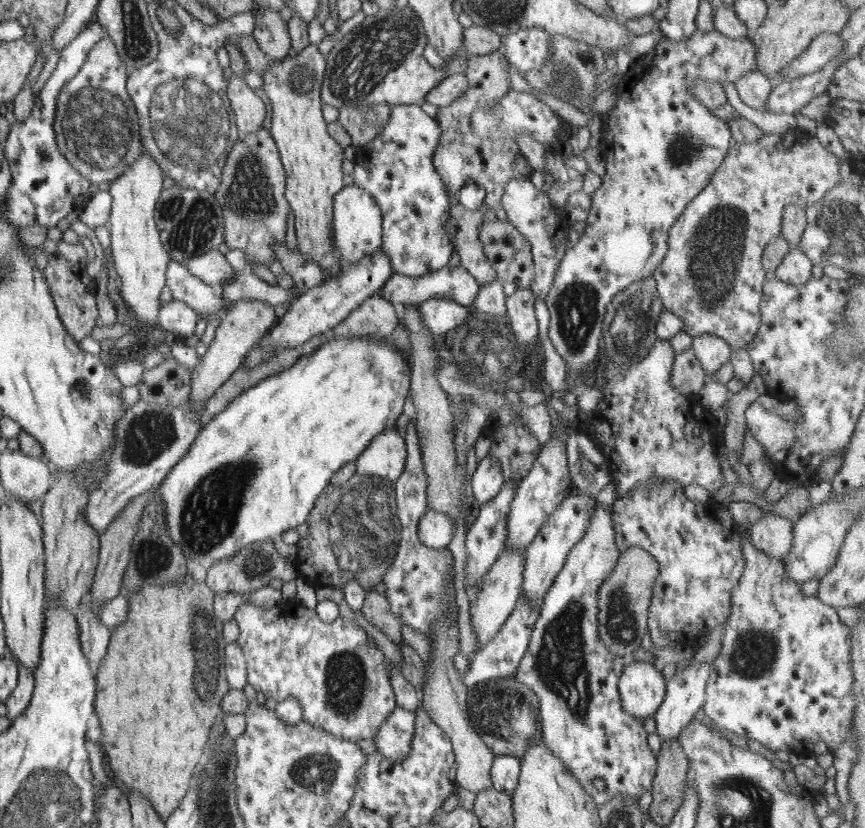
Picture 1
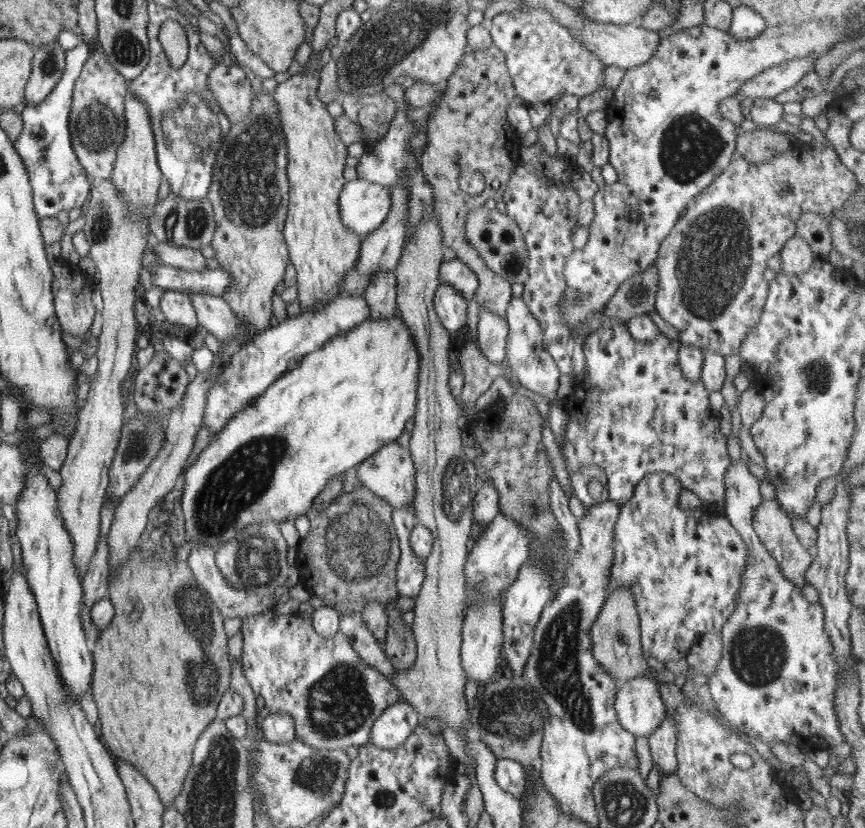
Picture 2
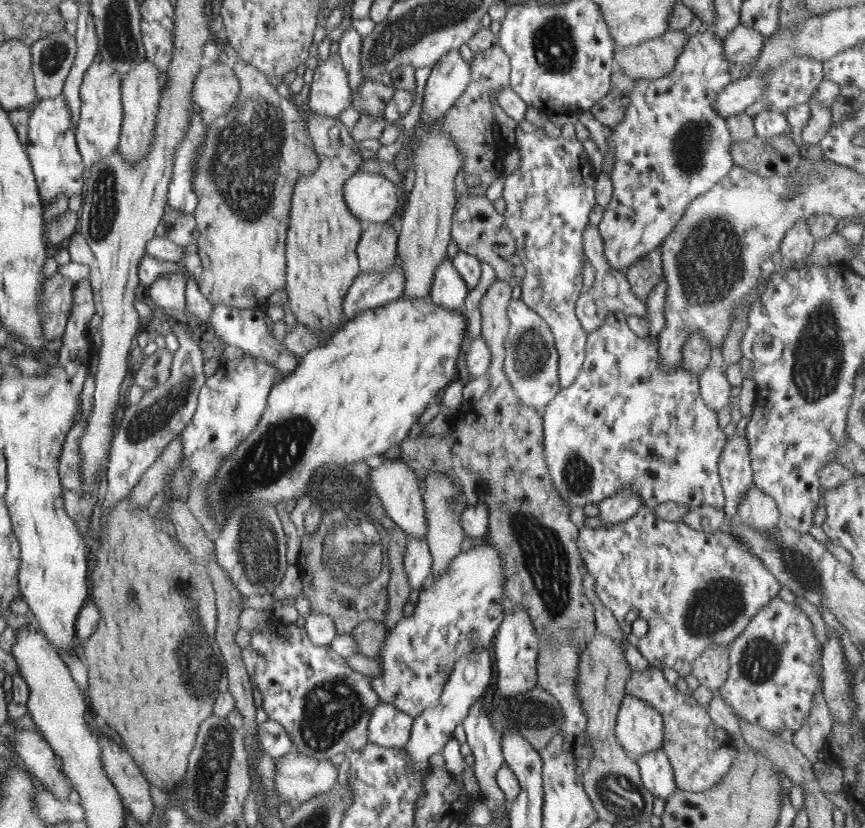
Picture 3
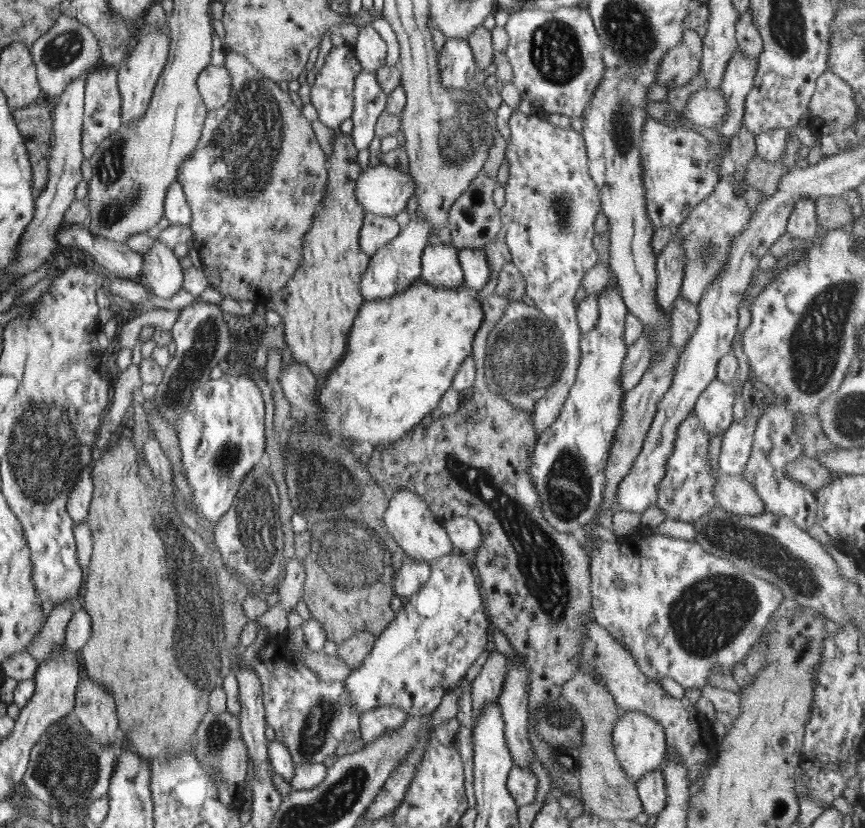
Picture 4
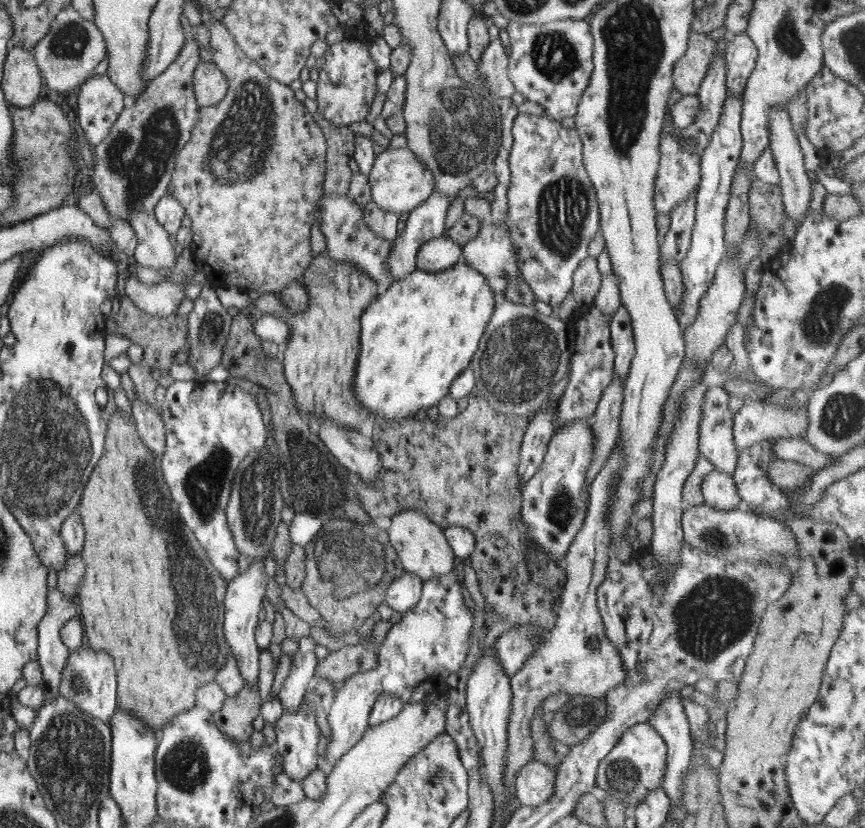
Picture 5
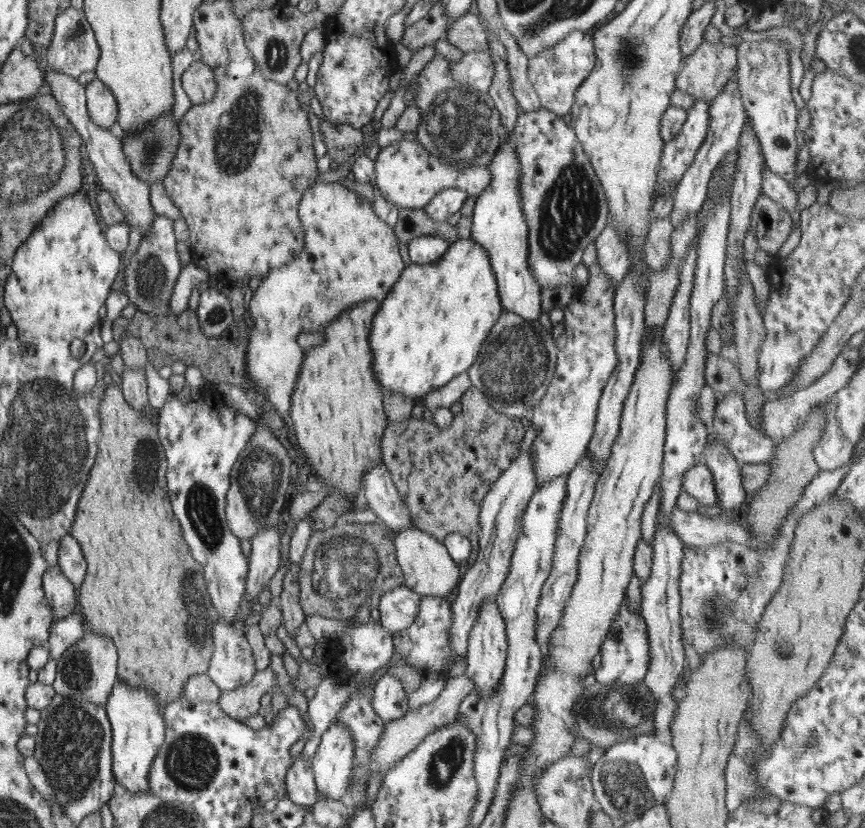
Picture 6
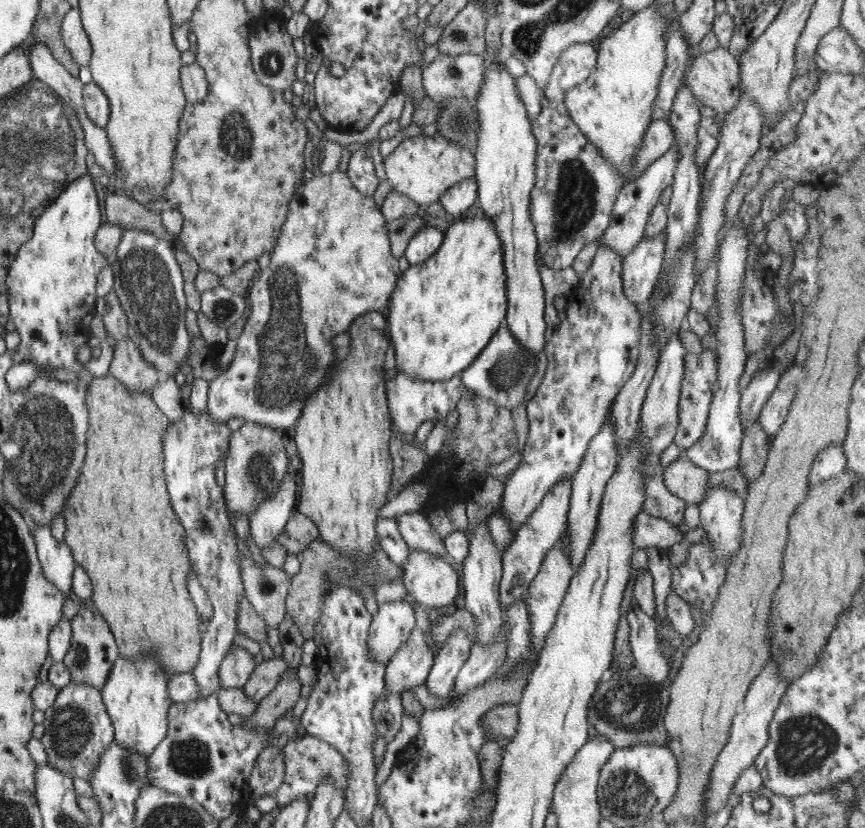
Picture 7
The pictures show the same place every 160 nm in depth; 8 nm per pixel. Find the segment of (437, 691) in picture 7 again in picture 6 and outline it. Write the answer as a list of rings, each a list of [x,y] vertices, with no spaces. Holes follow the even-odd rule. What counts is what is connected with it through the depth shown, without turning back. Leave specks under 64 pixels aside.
[[[531,448],[530,451],[520,453],[506,472],[498,478],[498,481],[491,484],[490,490],[482,499],[479,512],[481,531],[479,532],[477,561],[474,562],[471,569],[463,572],[458,585],[458,594],[450,606],[450,610],[452,610],[451,647],[455,652],[455,658],[443,671],[445,675],[462,655],[466,655],[467,658],[469,634],[477,620],[478,609],[482,607],[483,600],[492,600],[498,596],[502,583],[509,573],[512,553],[522,526],[524,511],[530,497],[537,489],[534,460]]]

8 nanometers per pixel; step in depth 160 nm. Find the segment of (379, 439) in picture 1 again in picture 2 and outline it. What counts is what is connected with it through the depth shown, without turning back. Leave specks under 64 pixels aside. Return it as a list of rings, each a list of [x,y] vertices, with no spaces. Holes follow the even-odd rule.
[[[397,441],[381,446],[370,458],[357,467],[357,478],[362,486],[368,487],[374,494],[390,503],[393,509],[412,505],[415,498],[416,470],[409,448],[404,448]]]

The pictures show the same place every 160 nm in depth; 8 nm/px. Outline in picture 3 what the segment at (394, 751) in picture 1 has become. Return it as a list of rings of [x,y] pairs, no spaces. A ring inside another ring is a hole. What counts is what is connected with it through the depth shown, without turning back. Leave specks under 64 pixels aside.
[[[380,702],[368,721],[368,740],[383,747],[404,747],[414,718],[391,704]]]

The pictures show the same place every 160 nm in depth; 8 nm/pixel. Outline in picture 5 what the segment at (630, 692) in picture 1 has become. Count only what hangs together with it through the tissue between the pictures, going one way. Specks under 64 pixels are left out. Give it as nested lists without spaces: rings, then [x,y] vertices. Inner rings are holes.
[[[638,723],[622,733],[615,747],[600,761],[596,789],[604,788],[620,799],[627,808],[636,808],[649,790],[662,788],[667,763],[667,746],[664,739],[651,724]]]

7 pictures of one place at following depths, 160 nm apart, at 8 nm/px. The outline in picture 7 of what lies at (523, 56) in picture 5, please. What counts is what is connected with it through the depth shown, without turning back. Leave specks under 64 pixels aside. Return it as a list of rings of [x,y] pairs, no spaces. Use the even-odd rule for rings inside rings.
[[[592,43],[571,44],[561,52],[545,86],[547,102],[554,106],[565,100],[569,88],[579,86],[596,68],[597,51]]]

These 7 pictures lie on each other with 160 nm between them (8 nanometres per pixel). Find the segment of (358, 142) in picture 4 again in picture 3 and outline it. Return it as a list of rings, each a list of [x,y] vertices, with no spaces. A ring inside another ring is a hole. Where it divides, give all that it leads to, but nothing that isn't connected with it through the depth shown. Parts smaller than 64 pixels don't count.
[[[351,24],[346,28],[338,44],[337,53],[341,56],[343,67],[347,72],[350,88],[352,92],[357,91],[364,82],[361,72],[361,34]]]

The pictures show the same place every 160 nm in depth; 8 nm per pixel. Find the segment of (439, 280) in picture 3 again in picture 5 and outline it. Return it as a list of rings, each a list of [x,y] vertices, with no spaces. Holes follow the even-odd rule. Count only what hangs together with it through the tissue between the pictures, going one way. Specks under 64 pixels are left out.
[[[442,236],[425,242],[417,254],[417,268],[440,272],[452,268],[461,258],[462,247],[452,239]]]

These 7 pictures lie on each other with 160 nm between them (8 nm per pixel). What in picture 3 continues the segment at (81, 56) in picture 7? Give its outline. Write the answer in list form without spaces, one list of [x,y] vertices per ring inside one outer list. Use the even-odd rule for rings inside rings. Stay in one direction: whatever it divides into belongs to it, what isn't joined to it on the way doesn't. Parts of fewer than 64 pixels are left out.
[[[64,28],[33,42],[31,48],[33,76],[37,81],[39,98],[47,99],[62,95],[66,77],[77,53],[75,36],[67,33]]]

